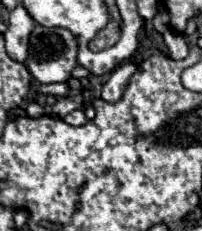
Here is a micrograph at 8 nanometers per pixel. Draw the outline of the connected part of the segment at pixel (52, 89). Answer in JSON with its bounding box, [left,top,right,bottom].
[38,82,69,96]

